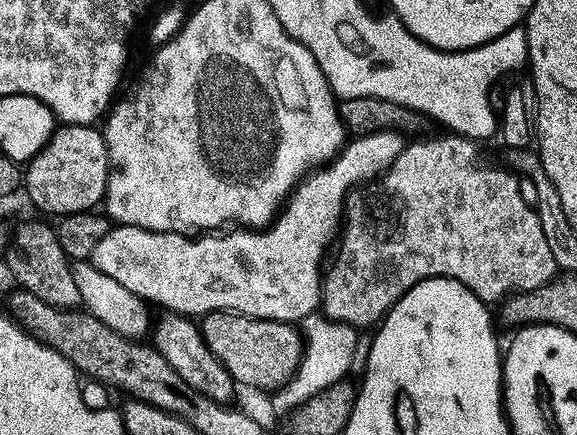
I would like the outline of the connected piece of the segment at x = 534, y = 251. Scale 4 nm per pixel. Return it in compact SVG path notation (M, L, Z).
M430 136L428 139L417 139L406 144L405 149L399 155L399 159L395 159L395 163L383 178L385 186L381 189L381 202L378 203L377 210L364 209L361 205L350 204L348 206L347 220L344 222L343 232L339 237L341 250L338 251L333 266L331 266L331 261L323 277L323 313L328 320L336 321L342 325L352 325L358 331L369 328L372 330L374 327L380 326L389 314L389 310L394 305L399 304L411 290L419 287L419 283L440 277L463 283L463 287L470 289L480 301L485 302L490 307L496 306L496 301L498 303L504 302L518 293L539 291L557 280L559 270L555 263L553 248L547 239L547 231L543 231L540 212L534 206L529 205L527 199L523 199L522 178L505 167L502 169L484 169L485 161L481 158L480 151L477 150L480 149L478 142L471 141L468 137L445 136L449 137Z

